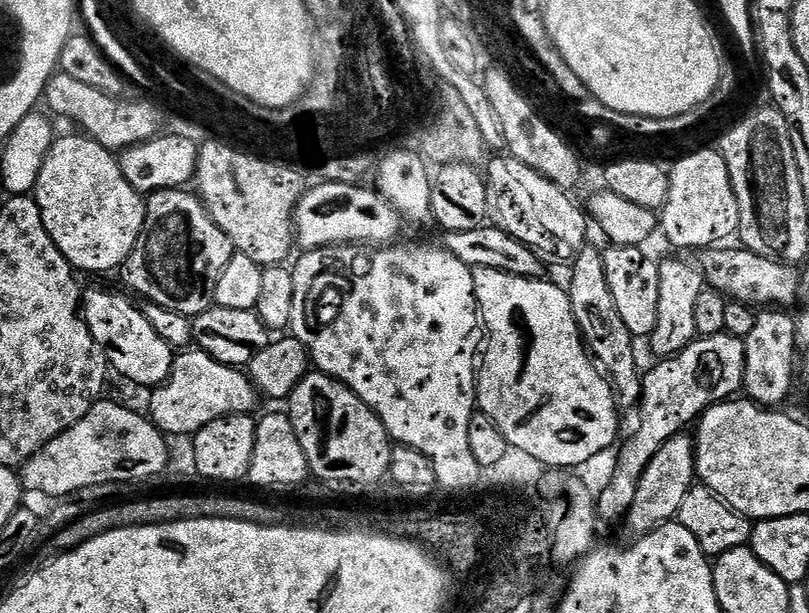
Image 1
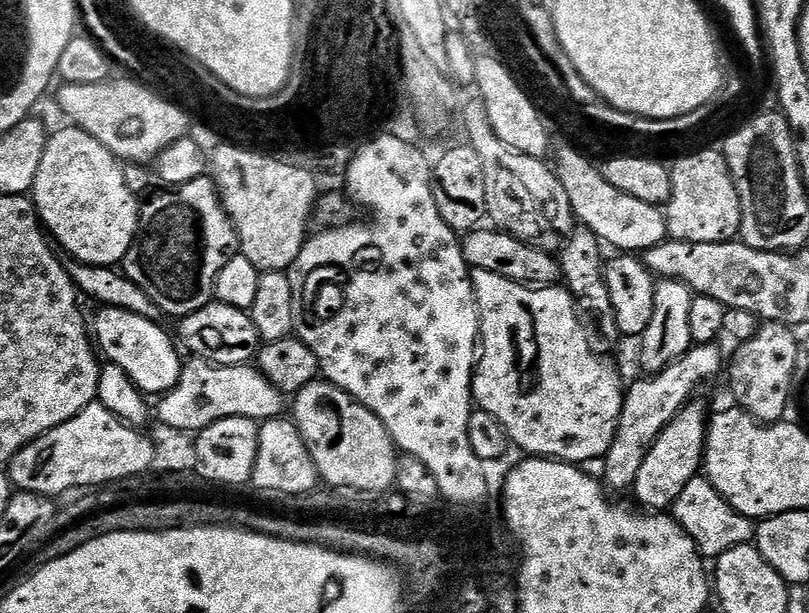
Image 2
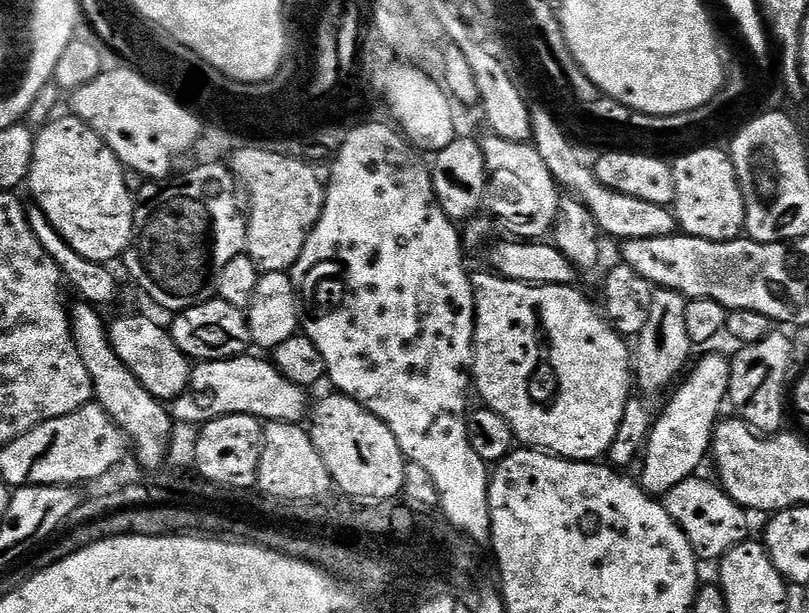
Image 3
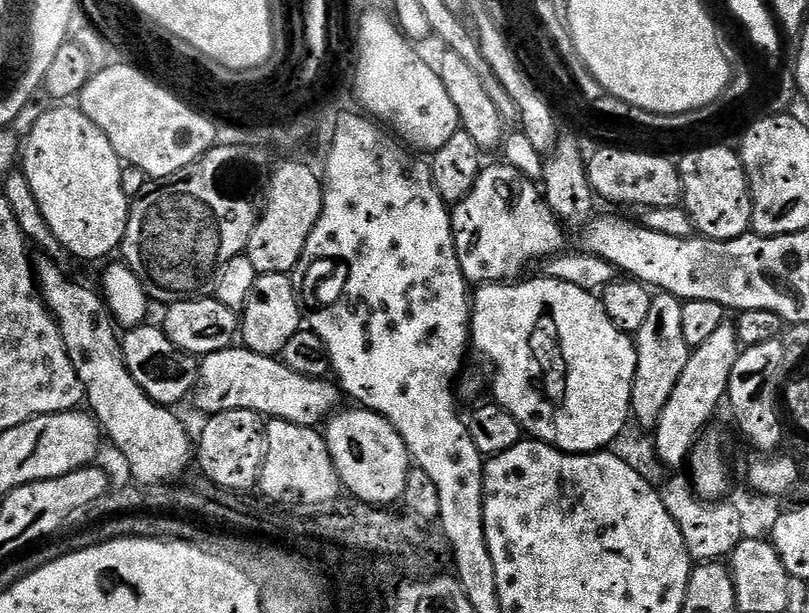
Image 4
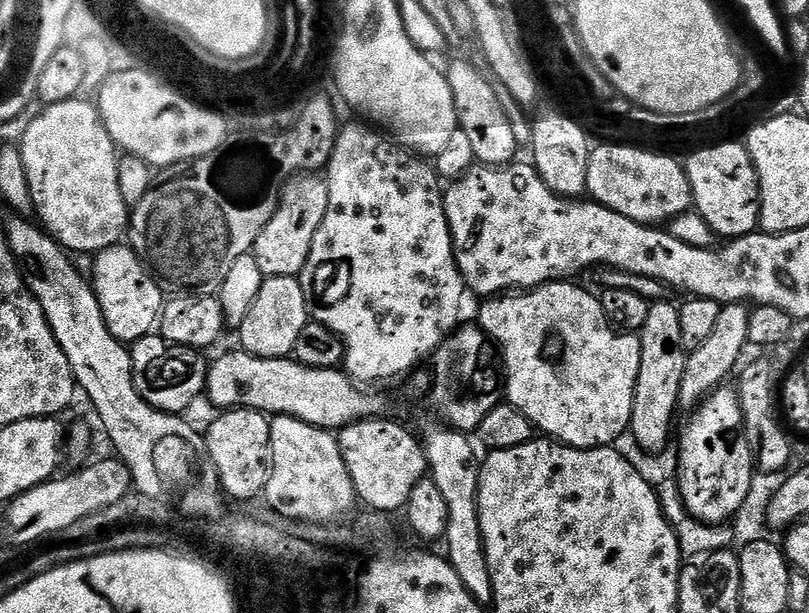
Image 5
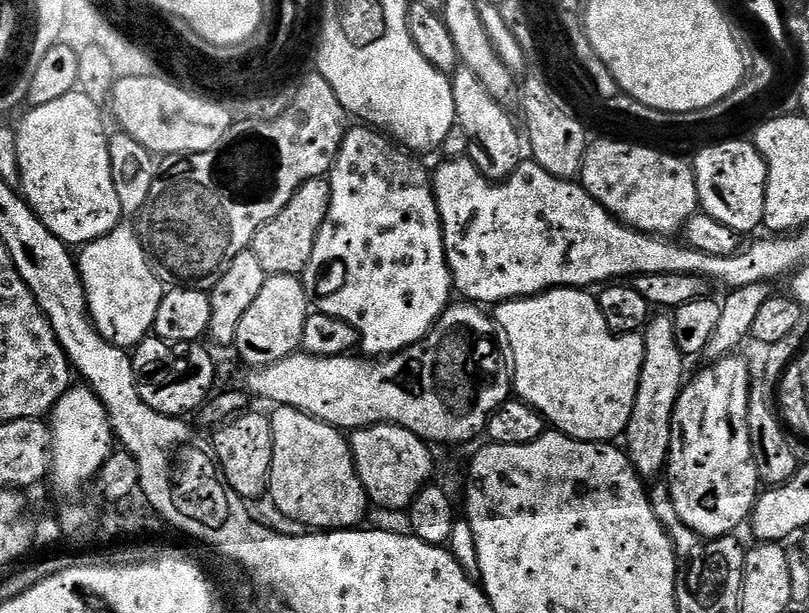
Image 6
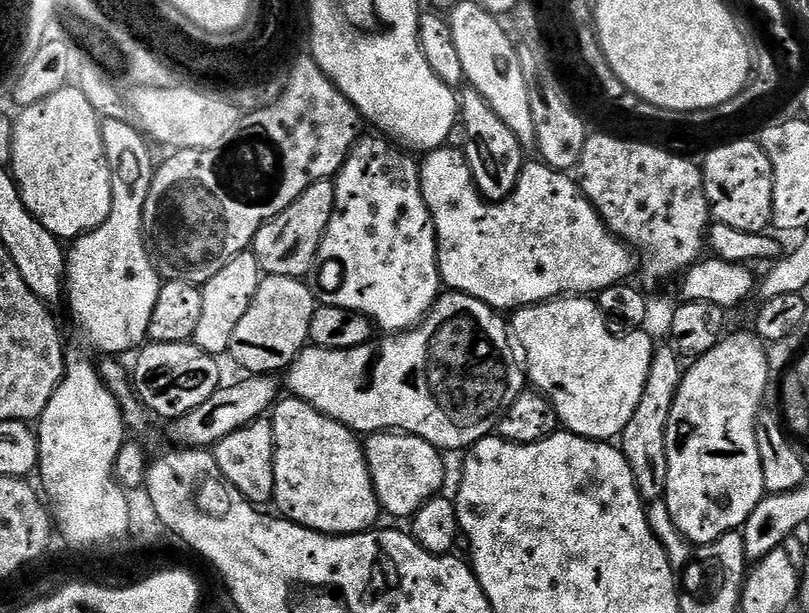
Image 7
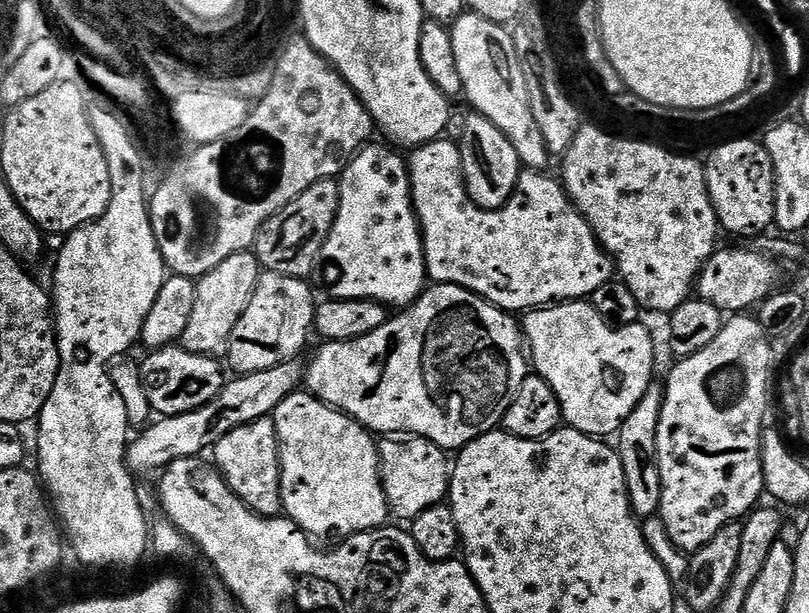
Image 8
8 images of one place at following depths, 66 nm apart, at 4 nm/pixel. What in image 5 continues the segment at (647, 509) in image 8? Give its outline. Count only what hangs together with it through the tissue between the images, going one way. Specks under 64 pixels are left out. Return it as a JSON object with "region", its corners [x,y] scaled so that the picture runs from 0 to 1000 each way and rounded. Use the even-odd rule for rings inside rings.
{"region":[[[807,494],[803,512],[799,512],[799,532],[794,532],[789,543],[791,595],[789,623],[784,630],[779,711],[786,716],[787,728],[796,737],[816,737],[824,728],[831,711],[831,684],[836,679],[836,666],[842,664],[843,610],[848,604],[850,574],[838,527],[839,501],[826,494]]]}

